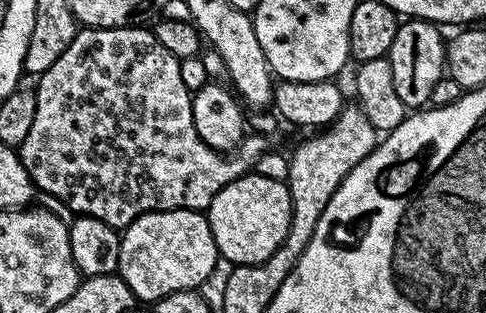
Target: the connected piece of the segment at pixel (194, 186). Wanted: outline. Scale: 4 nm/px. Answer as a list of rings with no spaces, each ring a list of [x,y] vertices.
[[[130,24],[127,26],[116,26],[115,28],[107,28],[106,30],[98,30],[96,28],[81,28],[78,29],[77,35],[71,40],[71,44],[67,48],[67,52],[63,52],[63,56],[59,56],[59,60],[55,60],[55,64],[51,64],[51,68],[47,68],[45,74],[40,75],[36,79],[37,86],[35,85],[35,93],[37,96],[37,107],[35,108],[35,120],[31,123],[31,132],[27,132],[27,140],[23,140],[23,144],[19,148],[21,156],[21,163],[27,168],[30,178],[33,179],[36,189],[38,191],[46,190],[53,198],[58,198],[61,202],[66,202],[74,211],[72,212],[77,216],[84,216],[87,218],[98,218],[107,224],[124,228],[130,226],[138,216],[141,214],[150,214],[153,210],[195,210],[198,212],[208,211],[211,200],[223,188],[227,188],[227,184],[231,184],[236,178],[241,178],[243,175],[250,173],[256,167],[257,160],[261,154],[266,153],[270,149],[270,139],[266,135],[249,132],[241,139],[237,149],[232,152],[222,152],[219,150],[211,149],[206,142],[199,136],[199,132],[195,132],[195,120],[193,119],[193,99],[191,91],[184,86],[181,82],[181,63],[178,58],[171,52],[167,52],[167,48],[163,48],[163,44],[159,44],[156,33],[152,29],[141,30],[145,28],[138,28],[136,25]]]

